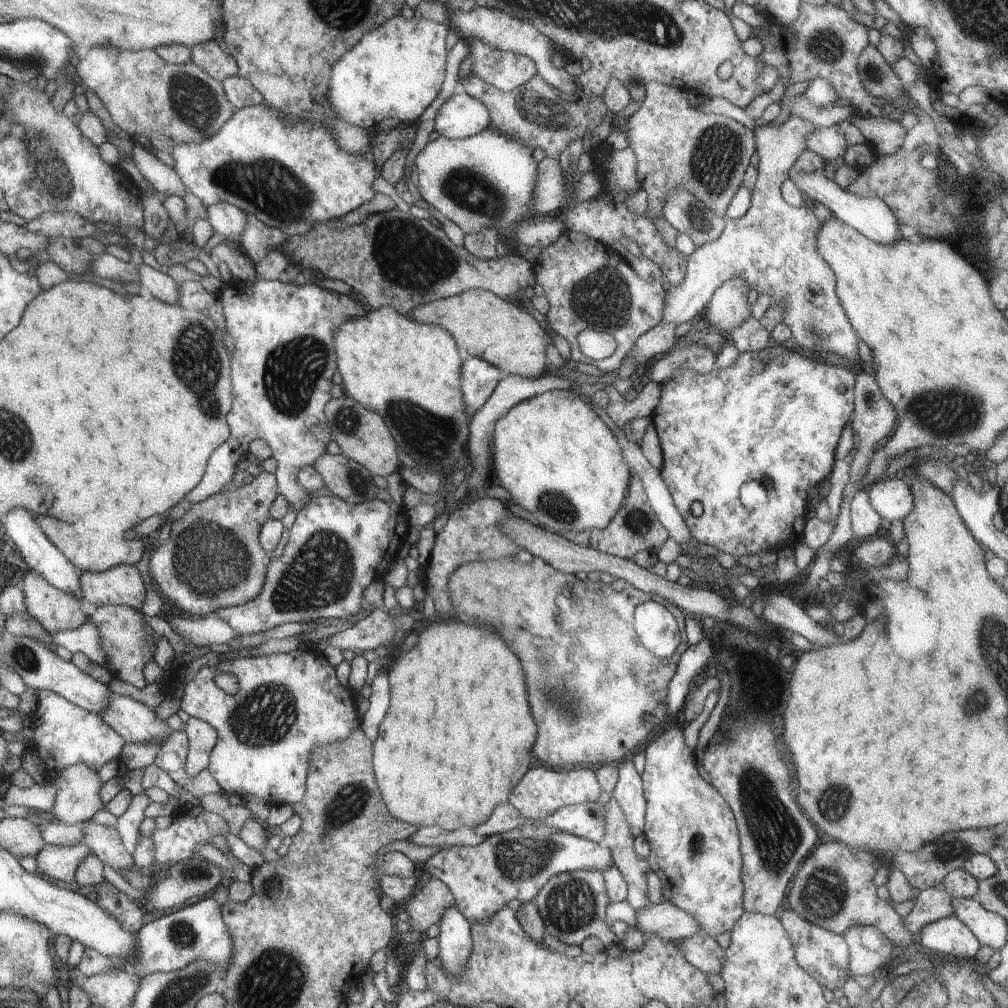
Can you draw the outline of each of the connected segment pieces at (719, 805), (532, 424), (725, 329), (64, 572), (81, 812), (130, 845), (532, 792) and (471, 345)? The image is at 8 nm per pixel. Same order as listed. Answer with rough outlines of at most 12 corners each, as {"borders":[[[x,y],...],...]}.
{"borders":[[[678,728],[642,752],[664,900],[709,936],[745,915],[740,830]],[[578,391],[494,424],[491,478],[535,525],[609,527],[632,482]],[[732,276],[704,311],[728,335],[750,316],[750,284]],[[32,513],[8,514],[7,537],[29,570],[82,598],[78,570]],[[84,764],[59,779],[52,815],[91,821],[104,806],[96,770]],[[143,791],[117,819],[124,847],[135,850],[138,832],[151,801]],[[535,765],[508,803],[541,821],[568,805],[597,802],[590,768]],[[479,289],[408,316],[507,375],[546,370],[546,334]]]}

